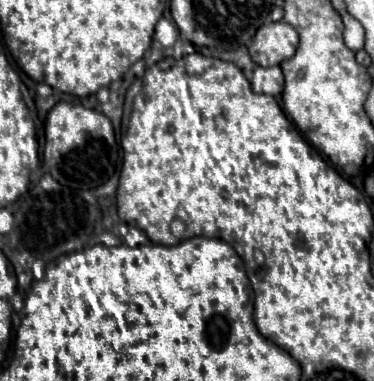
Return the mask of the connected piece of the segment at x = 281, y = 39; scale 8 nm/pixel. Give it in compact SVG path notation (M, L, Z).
M286 22L262 26L250 44L250 56L258 66L278 66L296 52L298 32Z

